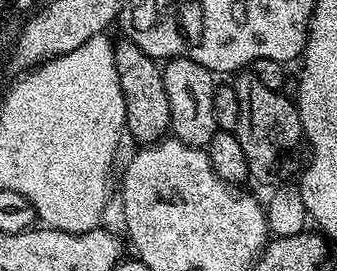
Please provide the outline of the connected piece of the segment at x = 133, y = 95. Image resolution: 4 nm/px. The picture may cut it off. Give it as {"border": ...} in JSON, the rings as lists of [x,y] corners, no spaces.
{"border":[[[125,38],[119,41],[113,50],[119,87],[122,88],[123,103],[126,104],[125,129],[138,144],[159,141],[171,127],[170,104],[166,97],[163,71],[155,59],[142,52],[133,42]]]}

